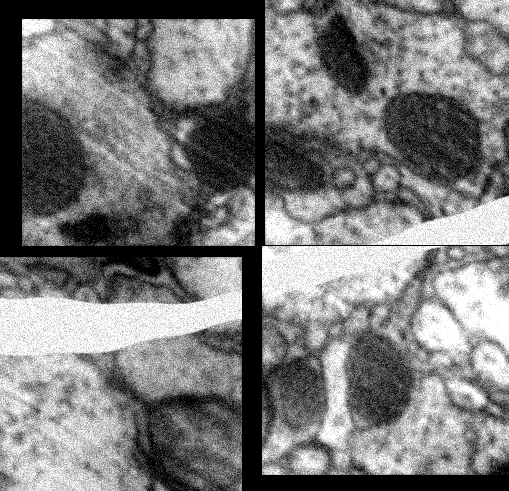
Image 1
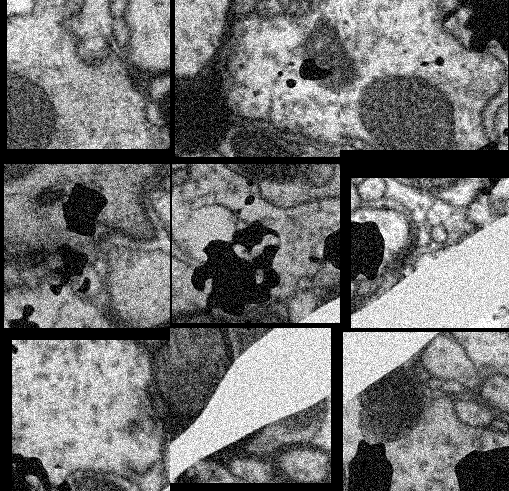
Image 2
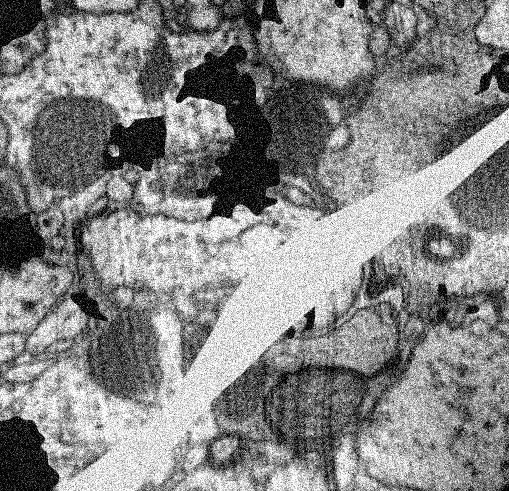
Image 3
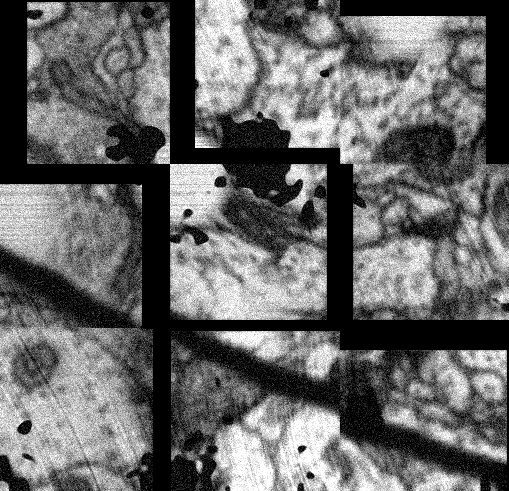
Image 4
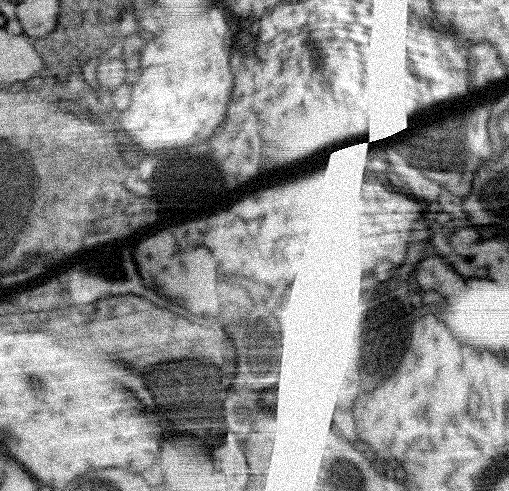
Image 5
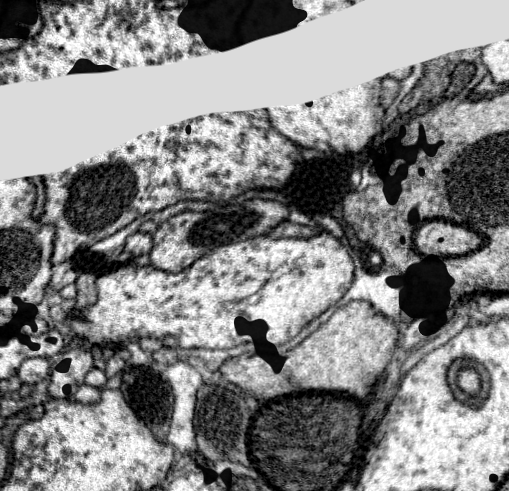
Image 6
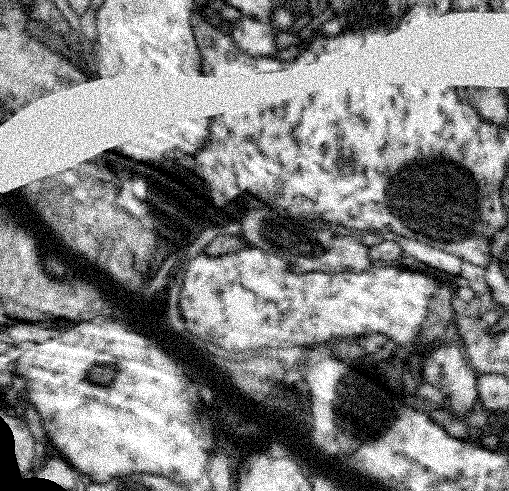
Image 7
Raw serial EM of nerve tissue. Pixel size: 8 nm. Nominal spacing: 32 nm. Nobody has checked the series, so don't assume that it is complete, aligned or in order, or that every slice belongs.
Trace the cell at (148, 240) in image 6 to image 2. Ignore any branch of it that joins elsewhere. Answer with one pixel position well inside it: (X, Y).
(374, 188)

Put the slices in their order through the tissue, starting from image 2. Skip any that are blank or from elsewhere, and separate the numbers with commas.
2, 1, 3, 5, 7, 4, 6

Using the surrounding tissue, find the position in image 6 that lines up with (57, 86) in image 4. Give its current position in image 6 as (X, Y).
(464, 86)

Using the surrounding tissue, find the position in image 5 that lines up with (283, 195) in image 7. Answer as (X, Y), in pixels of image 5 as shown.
(270, 126)

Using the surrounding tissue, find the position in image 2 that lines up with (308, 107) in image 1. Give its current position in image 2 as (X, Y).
(291, 104)

